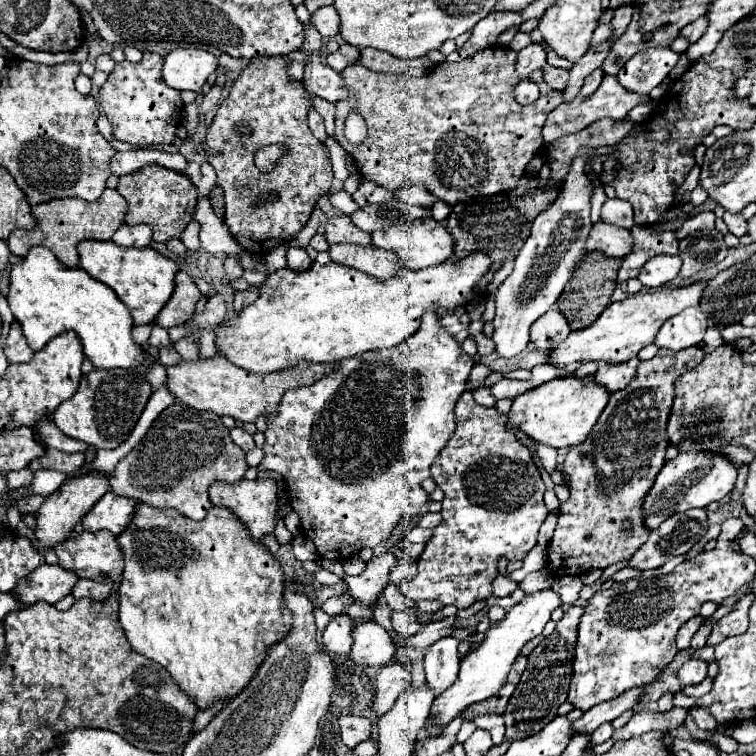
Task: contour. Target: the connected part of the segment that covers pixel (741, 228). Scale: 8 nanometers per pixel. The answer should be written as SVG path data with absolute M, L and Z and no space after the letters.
M725 213L723 215L723 221L727 223L729 231L735 235L735 237L743 237L747 233L747 221L743 219L741 213Z

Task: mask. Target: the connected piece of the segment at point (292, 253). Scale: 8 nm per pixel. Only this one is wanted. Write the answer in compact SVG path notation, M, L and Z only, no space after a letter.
M289 247L289 251L287 251L287 265L289 265L289 269L293 269L293 271L305 271L305 269L309 269L311 259L309 259L309 255L305 253L305 249Z

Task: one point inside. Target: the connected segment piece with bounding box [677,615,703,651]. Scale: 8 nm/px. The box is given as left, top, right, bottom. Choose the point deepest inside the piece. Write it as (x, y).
(686, 633)

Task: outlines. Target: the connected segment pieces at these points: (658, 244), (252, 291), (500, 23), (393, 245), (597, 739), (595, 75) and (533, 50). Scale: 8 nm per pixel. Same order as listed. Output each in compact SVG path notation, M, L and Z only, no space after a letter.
M631 227L633 249L627 257L623 257L623 265L619 269L619 283L625 283L631 277L639 275L639 267L643 267L655 255L679 255L679 239L675 231L653 231L649 227Z
M253 285L253 287L249 287L247 291L235 293L235 301L233 301L233 309L235 309L235 313L239 313L243 307L251 305L251 303L259 297L259 289L261 289L261 285Z
M491 11L485 19L481 19L477 23L477 27L473 29L467 43L463 47L459 47L457 51L453 51L451 55L447 55L447 61L463 61L467 57L473 57L477 51L497 45L497 37L501 33L505 33L511 27L519 27L521 23L523 23L523 17L519 13Z
M423 217L423 219L403 223L403 225L381 229L381 231L375 231L371 237L373 237L375 247L397 253L401 263L407 269L415 269L415 271L417 269L427 269L431 265L439 265L439 263L447 261L453 253L453 247L455 247L451 233L447 233L447 227L439 221L435 221L433 217Z
M611 722L600 725L591 735L591 744L598 745L611 738L614 728Z
M595 69L587 79L585 79L585 85L583 85L583 89L581 89L581 95L583 97L587 97L587 95L593 95L595 91L597 91L597 87L601 85L601 81L603 81L603 71L601 69Z
M531 43L529 47L517 53L517 73L519 77L527 77L531 71L545 67L545 49L539 43Z

